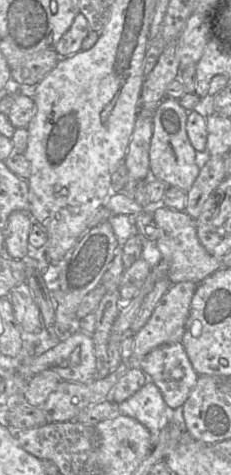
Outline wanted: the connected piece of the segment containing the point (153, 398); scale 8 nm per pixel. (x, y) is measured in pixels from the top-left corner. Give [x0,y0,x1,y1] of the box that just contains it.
[118,380,177,438]

